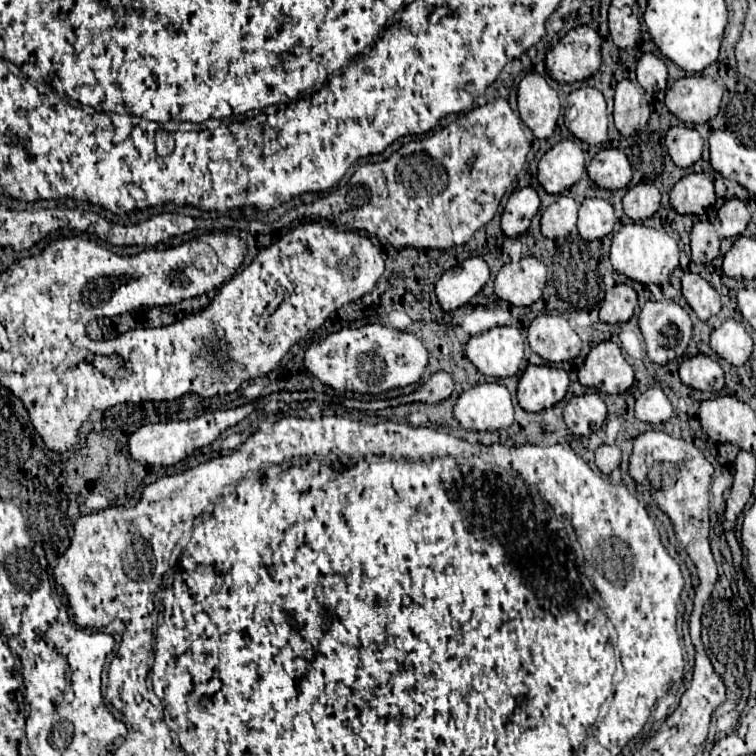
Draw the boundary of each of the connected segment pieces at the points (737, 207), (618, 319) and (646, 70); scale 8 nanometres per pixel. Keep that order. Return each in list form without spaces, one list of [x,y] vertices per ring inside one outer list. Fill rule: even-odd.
[[[730,199],[720,207],[718,221],[722,237],[738,237],[750,223],[750,211],[744,201]]]
[[[616,285],[606,293],[600,307],[600,321],[604,323],[626,323],[638,305],[638,295],[630,285]]]
[[[644,53],[638,59],[636,75],[638,75],[638,83],[646,93],[658,93],[666,89],[666,79],[668,79],[666,63],[652,53]]]

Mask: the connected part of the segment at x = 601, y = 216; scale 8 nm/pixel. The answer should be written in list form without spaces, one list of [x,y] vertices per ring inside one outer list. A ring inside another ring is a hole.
[[[584,199],[578,213],[578,231],[580,237],[586,241],[602,239],[612,233],[616,223],[614,207],[604,199]]]

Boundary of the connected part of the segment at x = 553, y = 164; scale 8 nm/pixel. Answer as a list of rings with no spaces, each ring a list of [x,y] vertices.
[[[566,139],[556,143],[538,163],[538,181],[550,195],[560,195],[572,187],[586,171],[580,145]]]

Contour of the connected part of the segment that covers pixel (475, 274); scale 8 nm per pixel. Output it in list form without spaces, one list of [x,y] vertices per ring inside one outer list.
[[[470,257],[440,277],[436,283],[436,297],[444,311],[454,311],[478,295],[488,279],[488,263],[482,257]]]

